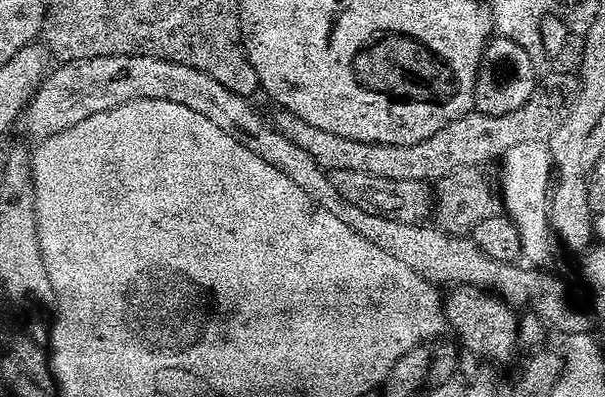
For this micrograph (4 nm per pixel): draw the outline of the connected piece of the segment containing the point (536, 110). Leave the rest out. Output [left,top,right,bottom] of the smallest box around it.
[275,73,581,184]

